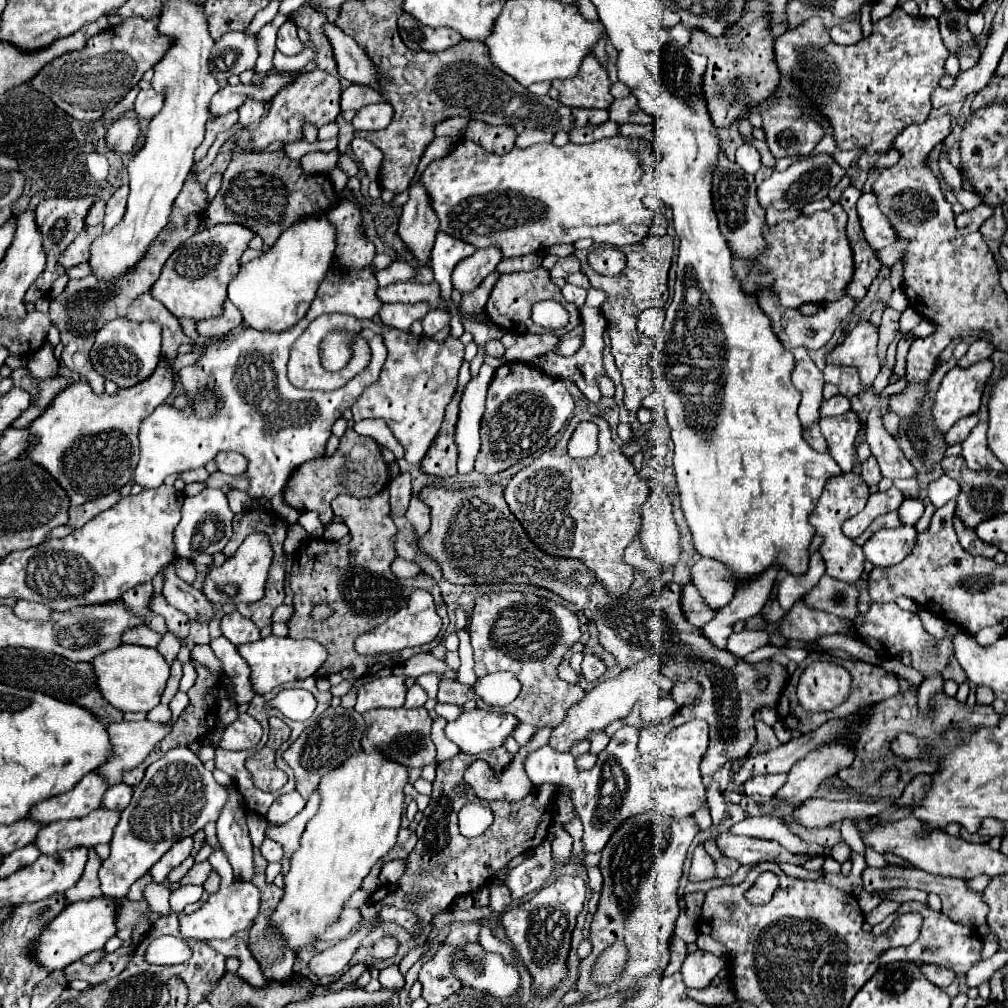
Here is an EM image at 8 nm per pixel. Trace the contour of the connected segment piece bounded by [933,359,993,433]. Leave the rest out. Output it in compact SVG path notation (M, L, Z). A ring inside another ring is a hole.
M985 359L985 361L979 361L979 363L971 365L971 367L959 367L959 365L955 365L943 377L941 387L939 387L937 395L935 395L935 405L933 405L933 421L935 421L935 427L941 433L947 433L951 429L951 425L955 421L959 421L961 417L967 417L967 415L979 411L983 389L987 385L991 373L993 373L993 361Z

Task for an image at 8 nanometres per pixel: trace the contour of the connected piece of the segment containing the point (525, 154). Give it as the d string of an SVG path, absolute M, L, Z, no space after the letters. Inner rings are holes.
M615 135L615 137L609 137L609 139L601 139L601 141L593 141L593 143L587 143L587 145L575 145L575 143L567 143L565 147L557 147L553 143L541 143L541 145L531 145L527 149L517 149L513 147L509 153L505 155L495 155L495 153L487 153L483 151L477 143L473 141L459 141L445 157L441 159L435 159L427 165L427 169L423 171L423 185L427 187L427 191L431 193L431 201L433 201L433 209L437 211L439 215L439 221L441 221L441 231L457 237L457 239L463 239L475 247L487 247L487 245L497 245L501 251L503 251L503 257L519 257L519 255L527 255L527 253L535 253L541 249L547 249L555 243L575 243L579 239L593 239L595 243L609 243L609 245L631 245L631 243L639 243L647 231L649 231L649 225L653 221L649 209L645 209L643 205L643 197L645 197L647 190L645 188L645 178L649 176L649 171L653 170L651 167L657 165L657 153L651 145L651 141L647 139L639 139L639 137L621 137L621 135Z

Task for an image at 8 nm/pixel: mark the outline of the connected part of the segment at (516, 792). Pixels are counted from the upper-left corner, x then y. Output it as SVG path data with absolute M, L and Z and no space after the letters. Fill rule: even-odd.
M539 729L535 737L529 741L529 745L519 749L519 753L513 757L509 767L499 777L495 777L495 773L485 761L471 763L465 771L463 783L479 799L489 799L489 801L491 799L505 799L505 801L525 799L533 789L533 783L525 773L525 759L529 753L545 747L549 743L549 735L551 735L551 729Z

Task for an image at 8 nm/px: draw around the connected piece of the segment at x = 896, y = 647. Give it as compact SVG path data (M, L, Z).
M871 603L869 611L867 613L857 613L857 617L851 621L851 629L855 631L855 635L867 643L871 649L877 651L879 655L879 649L885 651L889 657L897 657L901 655L901 651L909 651L911 653L911 665L923 673L923 677L929 677L929 675L935 675L935 673L943 673L943 669L949 665L949 661L955 657L955 645L953 645L953 637L957 633L961 633L961 627L959 625L953 625L949 621L945 621L945 637L941 639L941 649L939 649L939 655L937 657L925 657L923 655L923 645L927 641L927 635L925 635L925 629L921 625L921 619L917 613L909 613L909 611L903 611L897 607L897 603Z

